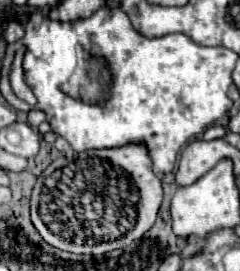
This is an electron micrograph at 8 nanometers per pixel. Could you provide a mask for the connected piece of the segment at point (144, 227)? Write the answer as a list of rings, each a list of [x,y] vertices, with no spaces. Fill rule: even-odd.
[[[126,144],[124,148],[116,148],[116,166],[126,168],[140,198],[136,206],[136,224],[122,238],[122,244],[130,244],[141,240],[152,228],[162,204],[162,184],[152,172],[152,158],[144,144]]]

